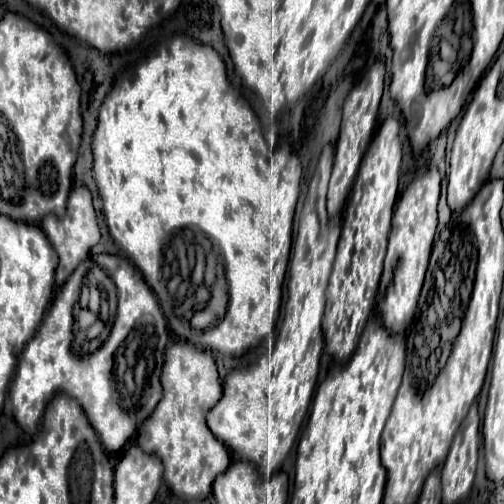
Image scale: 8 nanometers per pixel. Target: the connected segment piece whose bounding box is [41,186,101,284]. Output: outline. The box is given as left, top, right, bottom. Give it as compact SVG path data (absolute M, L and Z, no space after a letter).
M73 186L73 192L69 192L69 204L65 208L65 216L45 216L41 222L41 228L45 230L53 250L59 256L59 266L57 266L57 284L63 284L71 272L89 256L89 250L99 242L99 226L97 226L97 216L95 208L91 202L91 194L85 186Z

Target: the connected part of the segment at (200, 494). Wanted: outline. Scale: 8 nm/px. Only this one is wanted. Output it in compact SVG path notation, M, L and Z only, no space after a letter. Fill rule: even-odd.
M173 338L173 344L165 352L161 388L163 396L149 418L141 424L137 444L145 452L155 452L161 458L165 468L163 476L177 496L205 498L211 494L215 476L231 462L225 444L221 444L205 424L205 414L221 398L221 380L213 356L187 340Z

